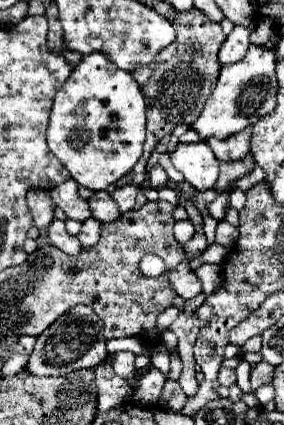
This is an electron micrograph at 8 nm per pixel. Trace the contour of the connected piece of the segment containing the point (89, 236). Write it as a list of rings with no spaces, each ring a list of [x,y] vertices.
[[[88,218],[86,222],[82,222],[82,230],[78,234],[78,240],[84,248],[90,248],[98,242],[100,238],[100,222],[96,218]]]

